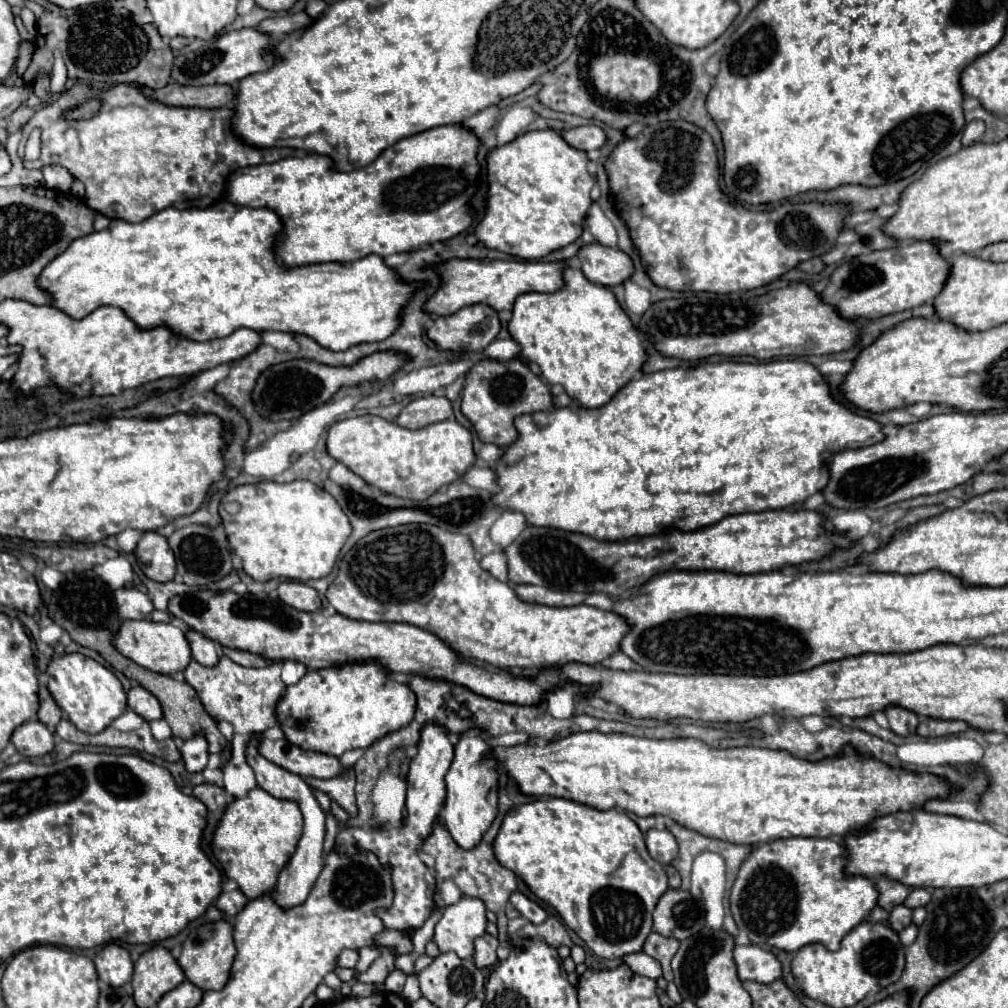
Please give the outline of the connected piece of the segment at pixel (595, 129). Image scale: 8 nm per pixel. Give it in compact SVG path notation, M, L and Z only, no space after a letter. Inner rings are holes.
M588 124L588 126L580 126L580 128L570 128L562 134L562 138L576 150L596 150L602 148L606 142L606 134L600 126Z

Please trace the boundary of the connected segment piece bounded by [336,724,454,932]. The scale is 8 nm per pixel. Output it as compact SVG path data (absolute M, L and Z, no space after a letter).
M428 724L422 728L422 738L418 744L418 754L410 762L408 772L408 796L406 796L406 812L408 816L396 830L364 830L364 828L342 828L336 836L336 852L344 856L352 856L360 850L374 852L380 858L382 866L388 866L392 874L394 886L394 902L390 908L376 910L376 916L382 920L384 930L400 930L408 932L412 928L422 928L426 918L432 914L434 892L436 892L436 878L430 868L418 858L418 850L422 848L424 840L432 834L434 824L438 822L442 802L446 798L444 790L444 776L450 768L454 758L454 746L448 740L448 734L442 726Z

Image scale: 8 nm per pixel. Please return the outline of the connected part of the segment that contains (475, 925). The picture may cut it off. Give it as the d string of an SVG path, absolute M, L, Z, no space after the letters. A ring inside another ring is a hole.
M462 896L460 902L446 906L436 924L434 942L440 952L454 952L458 958L474 954L474 940L486 932L486 906L478 898Z

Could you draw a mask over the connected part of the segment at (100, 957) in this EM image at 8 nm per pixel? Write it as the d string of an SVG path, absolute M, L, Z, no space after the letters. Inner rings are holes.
M106 944L94 958L98 978L110 986L122 986L132 978L132 960L126 948Z

